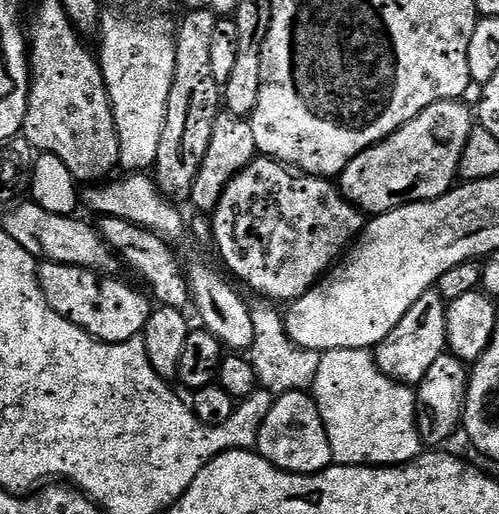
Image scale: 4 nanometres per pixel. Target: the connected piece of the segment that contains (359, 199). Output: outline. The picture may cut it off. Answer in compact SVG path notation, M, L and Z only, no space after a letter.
M450 99L430 105L418 117L402 125L402 129L394 132L389 139L375 143L370 149L358 153L358 157L354 157L354 161L350 161L350 165L346 165L346 169L338 177L340 192L355 207L369 216L374 216L393 211L407 203L425 203L452 190L460 173L460 162L466 149L466 141L474 126L473 112L471 115L464 105L463 102Z

